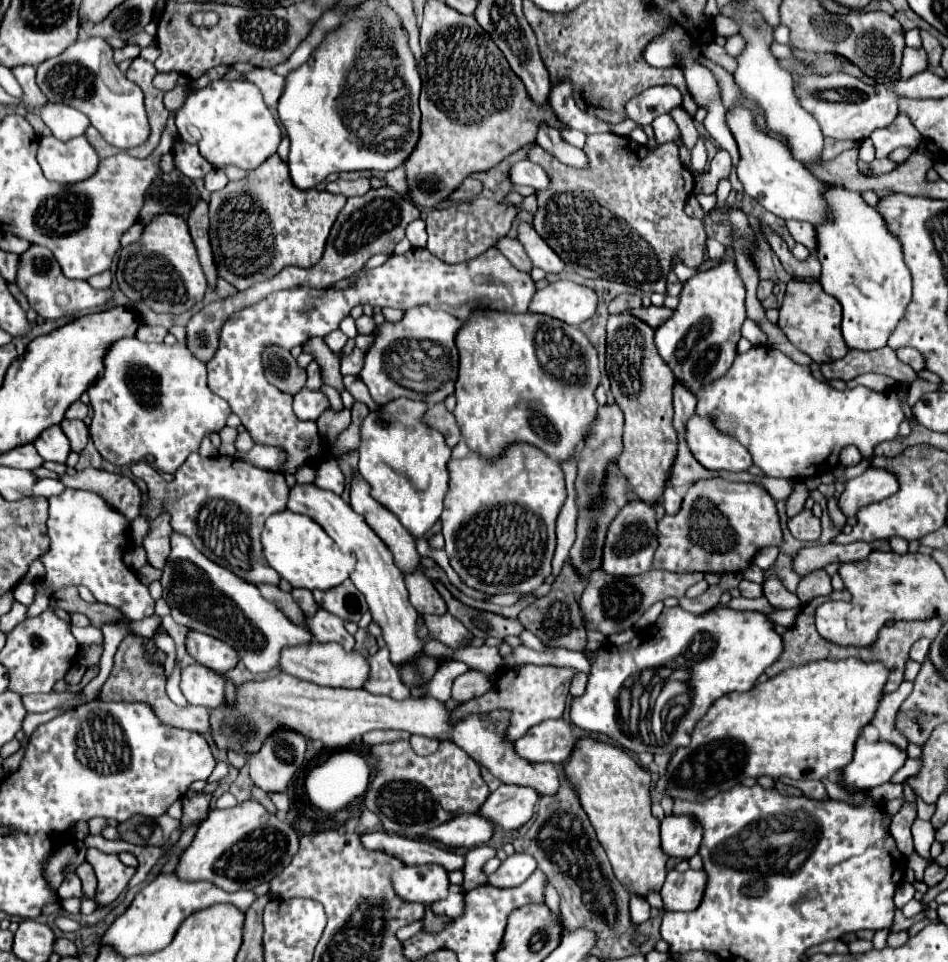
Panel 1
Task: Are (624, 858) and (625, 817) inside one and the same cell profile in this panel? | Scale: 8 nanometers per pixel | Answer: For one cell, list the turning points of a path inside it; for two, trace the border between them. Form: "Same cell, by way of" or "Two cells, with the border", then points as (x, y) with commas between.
Same cell, by way of (615, 828)

